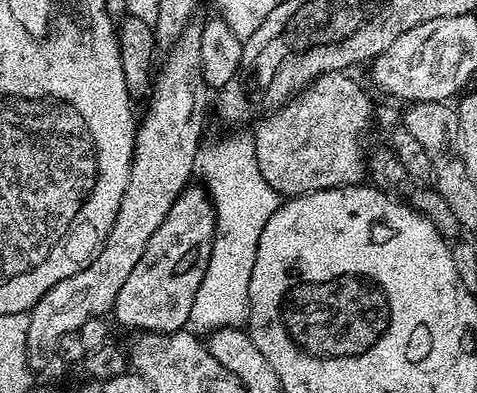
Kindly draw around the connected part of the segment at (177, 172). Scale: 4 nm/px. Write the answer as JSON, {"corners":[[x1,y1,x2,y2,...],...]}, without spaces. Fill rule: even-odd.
{"corners":[[193,21,182,29,178,41,167,48,164,65,159,66,154,79,154,88,147,100,148,112,139,120,136,128,136,144,130,165,130,177,126,181,126,191,118,205,114,225,94,261,86,265,74,277,58,281,27,312,30,329,26,329,26,353,28,366,39,373,52,355,57,354,62,337,66,333,79,331,91,319,107,316,116,306,118,289,130,277,134,265,142,258,154,229,166,221,170,205,189,186,196,166,194,157,200,152,204,135,204,122,208,119,208,94,210,88,202,71,202,33,204,23]]}

